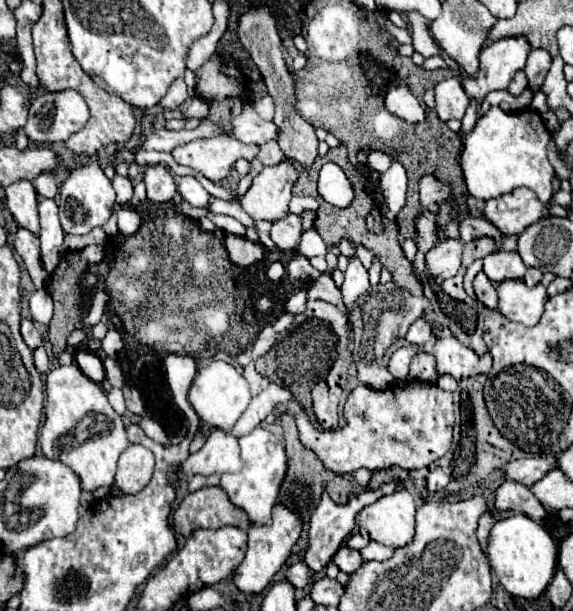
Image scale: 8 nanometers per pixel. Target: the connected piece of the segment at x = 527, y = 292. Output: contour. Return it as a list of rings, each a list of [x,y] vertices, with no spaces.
[[[503,281],[497,287],[499,291],[499,313],[503,313],[509,321],[523,325],[537,325],[543,307],[547,301],[547,293],[543,285],[527,287],[525,281]]]

